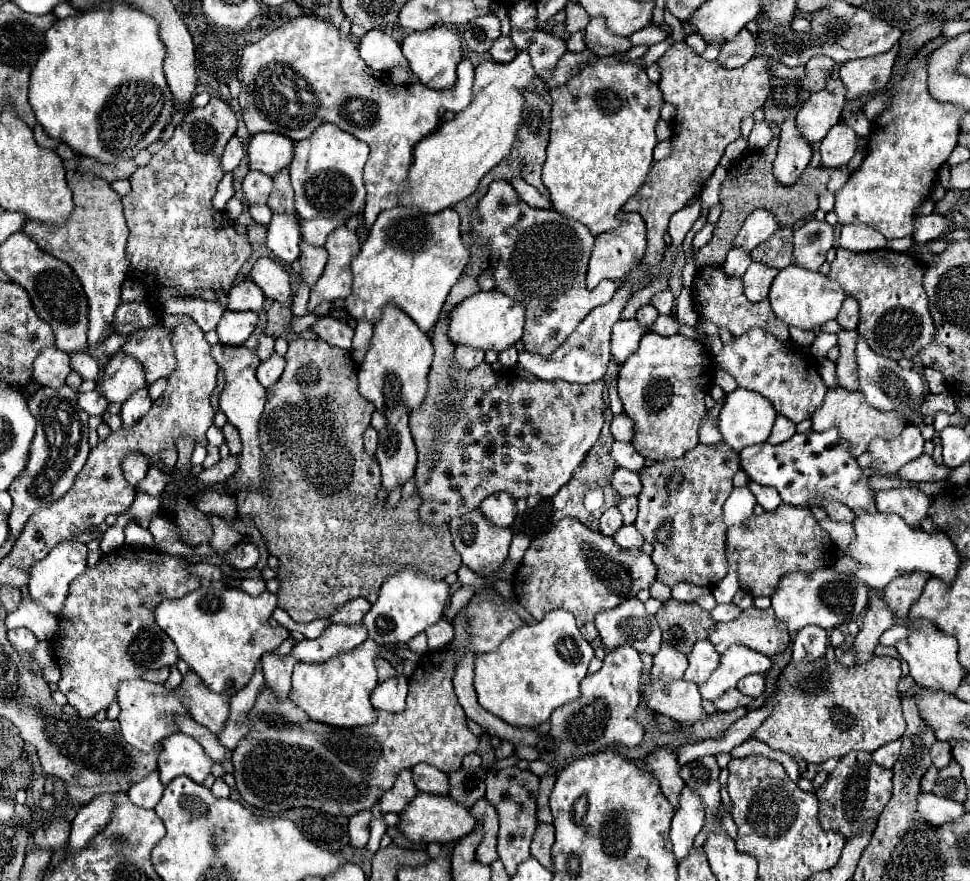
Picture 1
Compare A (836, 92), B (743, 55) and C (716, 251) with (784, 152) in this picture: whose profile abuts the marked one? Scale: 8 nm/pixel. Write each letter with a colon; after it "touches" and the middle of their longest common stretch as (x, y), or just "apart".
A: touches (801, 133)
B: apart
C: touches (775, 175)

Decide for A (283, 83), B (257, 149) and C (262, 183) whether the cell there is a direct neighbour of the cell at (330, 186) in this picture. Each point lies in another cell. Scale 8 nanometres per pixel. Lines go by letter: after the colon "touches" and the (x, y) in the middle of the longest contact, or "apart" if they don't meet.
A: touches (359, 140)
B: touches (293, 154)
C: apart

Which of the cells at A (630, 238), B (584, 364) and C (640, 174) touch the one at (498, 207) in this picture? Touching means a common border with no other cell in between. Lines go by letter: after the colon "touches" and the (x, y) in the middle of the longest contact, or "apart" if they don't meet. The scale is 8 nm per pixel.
A: touches (587, 269)
B: touches (575, 328)
C: touches (574, 219)

